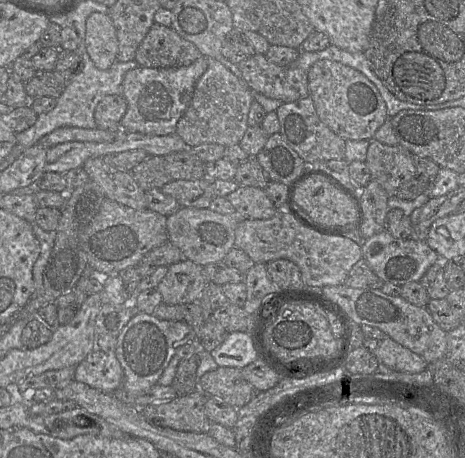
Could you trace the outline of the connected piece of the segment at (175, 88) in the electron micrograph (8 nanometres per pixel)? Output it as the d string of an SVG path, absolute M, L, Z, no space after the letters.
M200 57L188 66L171 68L145 68L137 67L129 70L122 82L122 92L127 102L127 110L120 122L120 128L124 132L142 133L147 135L164 136L176 133L179 119L186 111L197 81L208 68L207 57Z

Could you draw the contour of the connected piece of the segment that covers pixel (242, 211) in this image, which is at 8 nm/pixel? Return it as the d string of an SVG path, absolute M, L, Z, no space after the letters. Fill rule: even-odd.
M239 186L226 198L240 218L269 219L277 212L264 189L259 187Z

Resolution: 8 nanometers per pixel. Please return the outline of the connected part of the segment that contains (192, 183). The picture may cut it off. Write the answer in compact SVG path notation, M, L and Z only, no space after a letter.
M212 179L175 180L161 187L164 194L174 197L181 207L209 208L213 200Z

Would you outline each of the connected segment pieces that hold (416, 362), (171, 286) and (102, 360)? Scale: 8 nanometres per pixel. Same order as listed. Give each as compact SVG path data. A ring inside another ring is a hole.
M389 336L382 339L372 353L380 363L394 371L420 373L428 365L421 356L400 345Z
M188 259L168 266L165 277L157 286L163 303L178 305L198 302L209 282L203 267Z
M96 348L76 365L74 379L101 392L120 392L123 369L115 355Z

